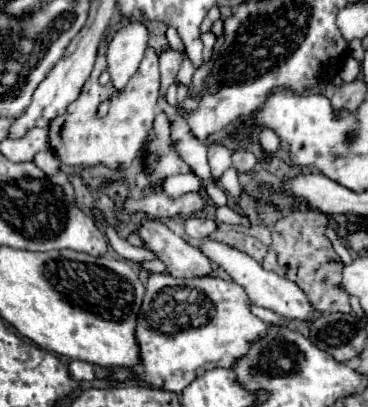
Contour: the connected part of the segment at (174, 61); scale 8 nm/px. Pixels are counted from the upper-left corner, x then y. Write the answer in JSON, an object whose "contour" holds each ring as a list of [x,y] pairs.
{"contour":[[[166,50],[166,52],[160,54],[160,76],[162,76],[162,88],[160,88],[160,92],[162,94],[166,92],[166,88],[172,82],[176,82],[176,74],[178,74],[182,58],[184,58],[184,54],[174,52],[174,50]]]}

